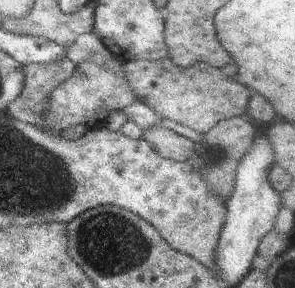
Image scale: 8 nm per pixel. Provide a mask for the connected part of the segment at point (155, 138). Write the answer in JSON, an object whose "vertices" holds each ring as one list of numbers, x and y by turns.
{"vertices":[[162,126,158,130,143,131,143,139,150,141,166,159,184,161,194,151,194,143,190,139]]}

